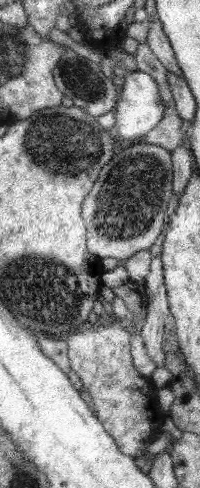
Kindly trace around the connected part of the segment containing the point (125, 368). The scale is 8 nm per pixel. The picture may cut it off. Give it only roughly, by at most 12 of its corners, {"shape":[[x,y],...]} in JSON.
{"shape":[[125,325],[66,338],[69,366],[117,449],[135,458],[165,413]]}

